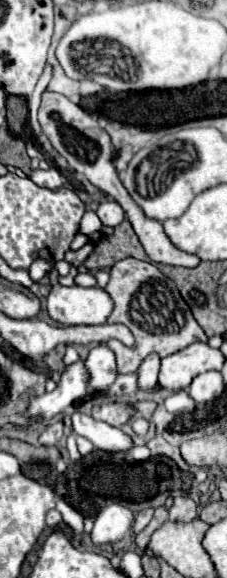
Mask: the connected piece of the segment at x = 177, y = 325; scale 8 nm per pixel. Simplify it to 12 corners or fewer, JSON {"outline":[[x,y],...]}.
{"outline":[[115,262],[103,290],[107,324],[125,324],[133,348],[103,342],[131,374],[151,352],[199,340],[175,284],[151,262]]}

